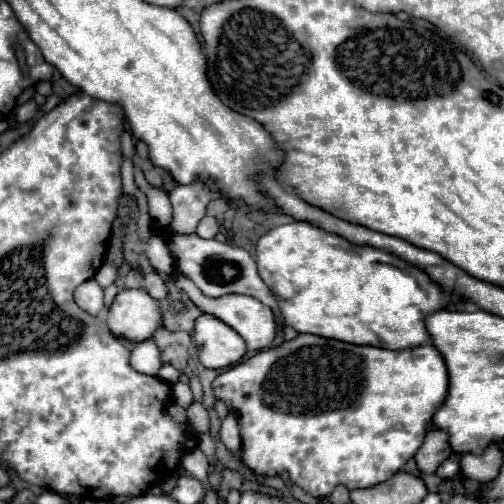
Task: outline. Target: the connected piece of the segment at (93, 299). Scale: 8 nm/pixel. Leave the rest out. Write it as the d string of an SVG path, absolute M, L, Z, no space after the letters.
M93 278L83 282L81 286L77 286L73 298L79 304L79 308L87 310L89 314L99 314L101 308L105 306L103 304L103 288Z

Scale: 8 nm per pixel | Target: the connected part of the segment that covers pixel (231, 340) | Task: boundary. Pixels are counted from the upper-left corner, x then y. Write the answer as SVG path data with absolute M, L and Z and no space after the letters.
M201 314L195 320L193 340L197 344L199 362L205 368L229 368L245 356L245 342L239 334L211 314Z

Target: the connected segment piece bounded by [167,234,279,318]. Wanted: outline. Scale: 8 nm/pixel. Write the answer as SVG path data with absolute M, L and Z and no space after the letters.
M173 234L167 246L175 258L177 270L183 272L187 278L191 278L205 296L209 298L223 298L229 294L253 296L259 302L271 306L271 310L275 310L275 316L279 318L279 306L271 290L267 288L267 284L257 274L257 264L245 248L231 246L225 242L217 242L217 240L205 240L197 234Z

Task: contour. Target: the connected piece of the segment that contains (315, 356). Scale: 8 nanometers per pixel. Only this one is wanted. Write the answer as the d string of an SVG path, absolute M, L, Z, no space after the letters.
M297 334L291 342L257 352L221 372L213 380L213 390L215 398L223 398L229 410L239 414L245 466L265 476L287 472L297 486L313 498L321 498L329 496L337 484L345 484L349 490L367 488L399 472L423 444L435 410L445 402L449 374L441 352L433 344L413 350L387 350Z

